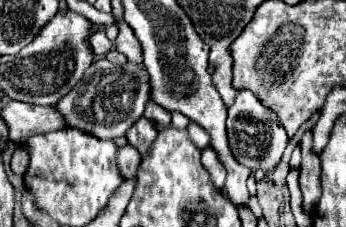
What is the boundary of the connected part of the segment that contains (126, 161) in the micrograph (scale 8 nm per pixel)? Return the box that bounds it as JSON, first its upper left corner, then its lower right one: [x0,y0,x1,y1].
[117,146,141,180]

